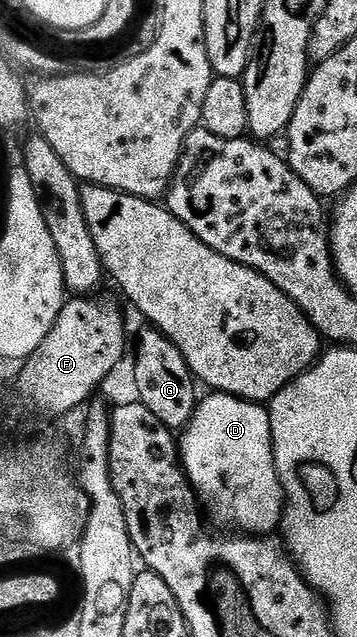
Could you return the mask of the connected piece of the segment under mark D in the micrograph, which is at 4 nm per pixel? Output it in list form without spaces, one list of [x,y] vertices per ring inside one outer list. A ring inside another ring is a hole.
[[[211,391],[206,395],[210,396],[195,403],[190,425],[180,432],[182,471],[205,511],[226,527],[223,529],[269,537],[279,531],[284,511],[270,413],[261,403],[241,400],[226,392]]]

